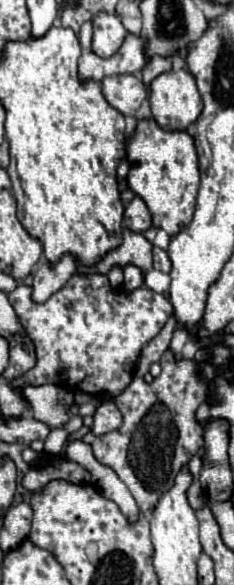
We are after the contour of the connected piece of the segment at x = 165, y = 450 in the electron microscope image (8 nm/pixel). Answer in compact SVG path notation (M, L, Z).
M170 350L162 354L160 366L162 374L152 384L138 378L130 382L116 400L124 416L122 426L92 442L96 460L118 474L136 498L140 512L154 508L158 498L174 484L178 470L202 448L202 426L196 420L196 410L206 398L206 382L198 376L190 360L176 362Z

